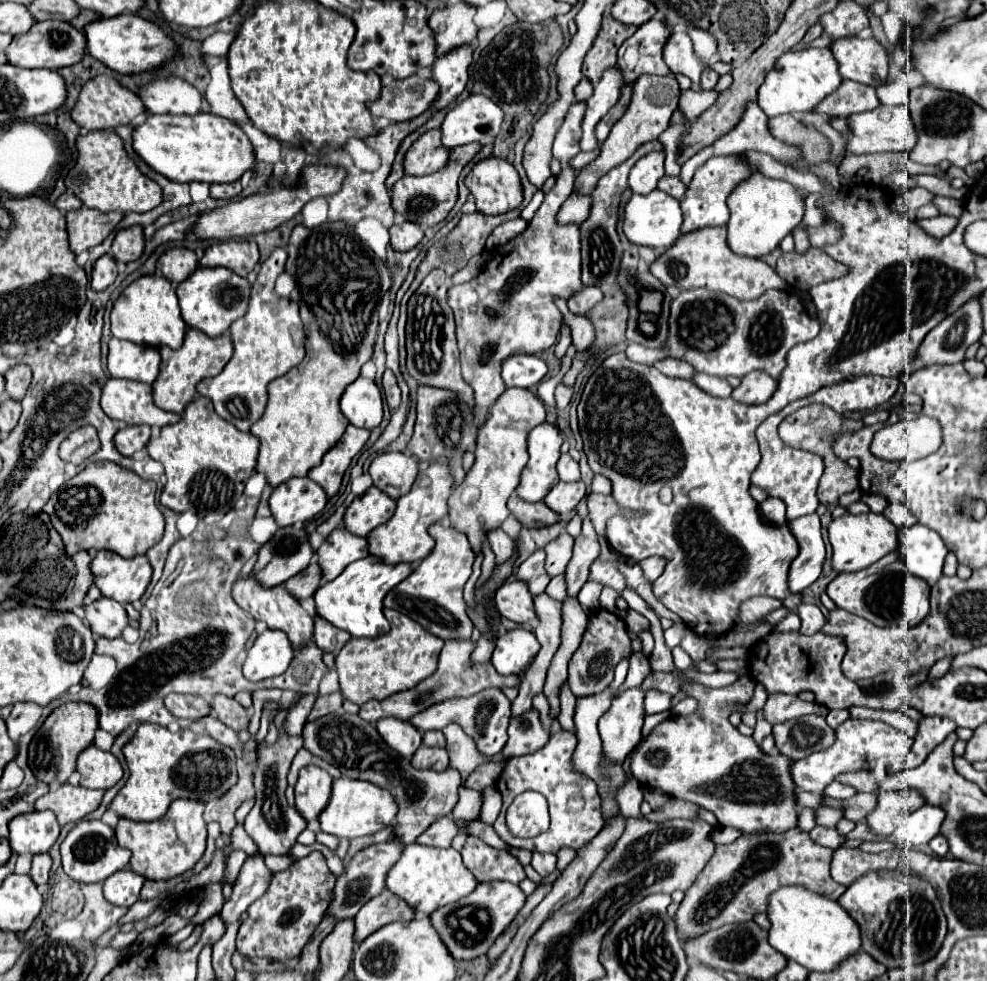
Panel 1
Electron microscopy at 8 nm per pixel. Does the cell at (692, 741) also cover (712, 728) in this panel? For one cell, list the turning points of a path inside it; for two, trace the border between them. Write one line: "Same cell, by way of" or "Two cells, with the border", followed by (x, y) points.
Same cell, by way of (702, 737)

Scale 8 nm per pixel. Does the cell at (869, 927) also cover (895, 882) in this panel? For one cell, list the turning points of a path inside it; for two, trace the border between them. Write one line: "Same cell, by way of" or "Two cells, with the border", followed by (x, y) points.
Same cell, by way of (872, 924), (888, 887)

